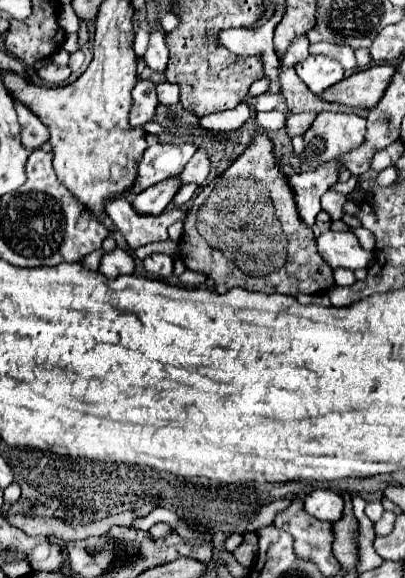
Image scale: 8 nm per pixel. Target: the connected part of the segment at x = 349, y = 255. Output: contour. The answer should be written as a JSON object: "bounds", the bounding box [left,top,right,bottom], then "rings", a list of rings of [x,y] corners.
{"bounds":[318,229,374,269],"rings":[[[332,229],[324,231],[318,239],[318,253],[322,259],[334,269],[334,267],[346,267],[346,269],[358,269],[368,267],[374,259],[370,253],[366,253],[354,233],[336,233]]]}

